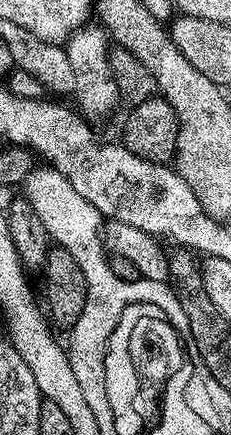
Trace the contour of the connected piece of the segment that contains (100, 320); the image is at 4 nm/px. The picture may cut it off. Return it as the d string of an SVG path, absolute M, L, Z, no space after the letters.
M50 167L32 169L21 186L21 193L29 199L29 203L33 203L37 216L41 218L41 223L45 223L48 238L58 248L67 249L69 255L73 255L77 267L81 267L81 275L87 284L87 298L77 323L69 330L71 338L65 341L65 348L67 358L71 361L81 387L88 395L95 395L97 383L93 377L91 363L103 365L101 359L106 359L108 351L105 339L111 339L125 305L151 301L170 302L173 297L172 286L144 279L126 281L117 279L117 275L113 275L111 263L104 248L104 238L101 236L101 218L98 211L85 199L81 199L81 195L77 195L77 191L73 189L73 183L69 183L69 179L65 179L65 175L61 175L57 170Z

